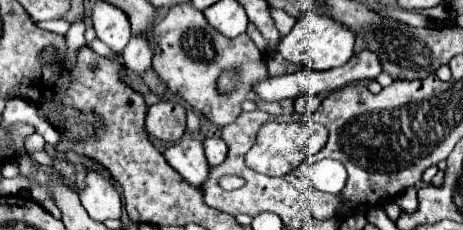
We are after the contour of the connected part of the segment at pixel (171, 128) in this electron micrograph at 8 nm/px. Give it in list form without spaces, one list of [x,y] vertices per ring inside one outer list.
[[[157,102],[147,110],[145,130],[163,142],[175,142],[185,134],[185,108],[175,102]]]

